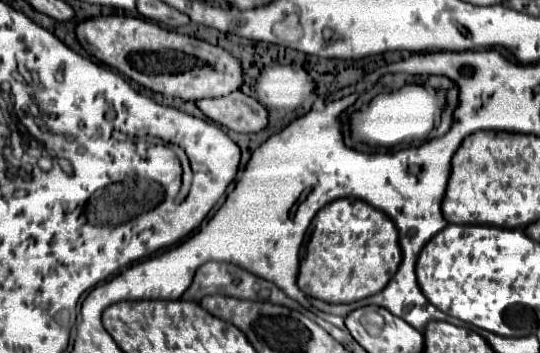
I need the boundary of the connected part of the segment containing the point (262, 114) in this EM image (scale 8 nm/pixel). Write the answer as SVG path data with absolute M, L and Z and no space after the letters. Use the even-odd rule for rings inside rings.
M242 91L200 99L196 101L196 105L214 123L220 123L238 133L256 133L268 123L268 111Z

